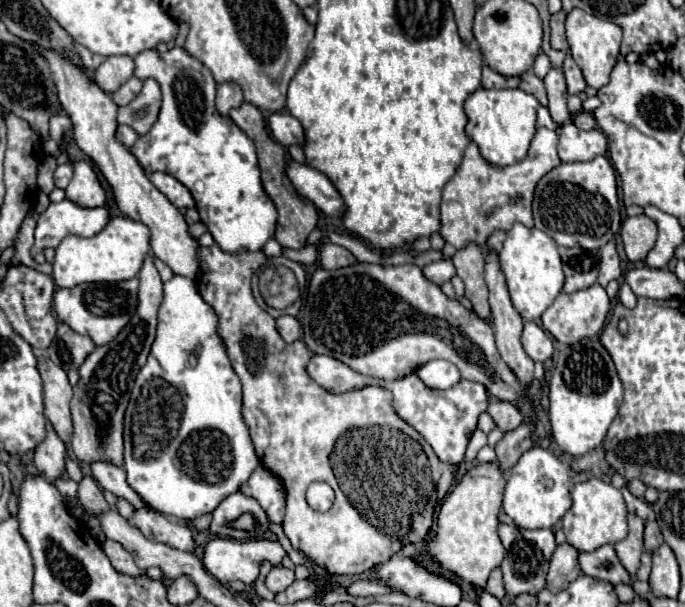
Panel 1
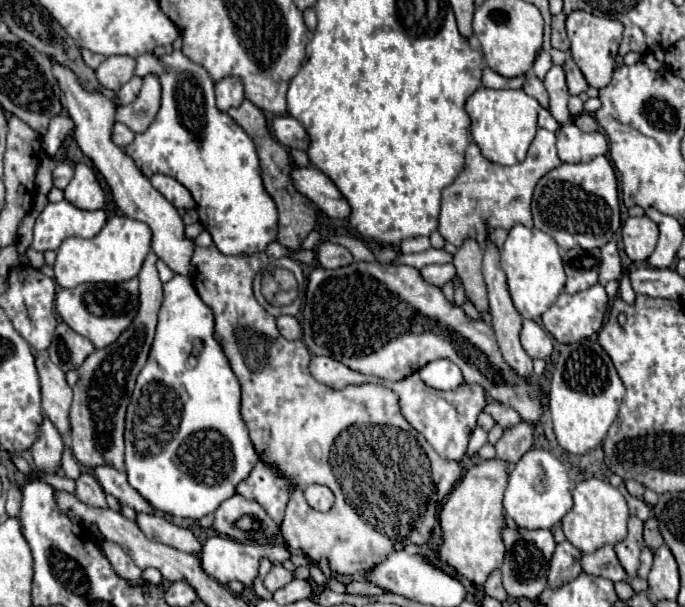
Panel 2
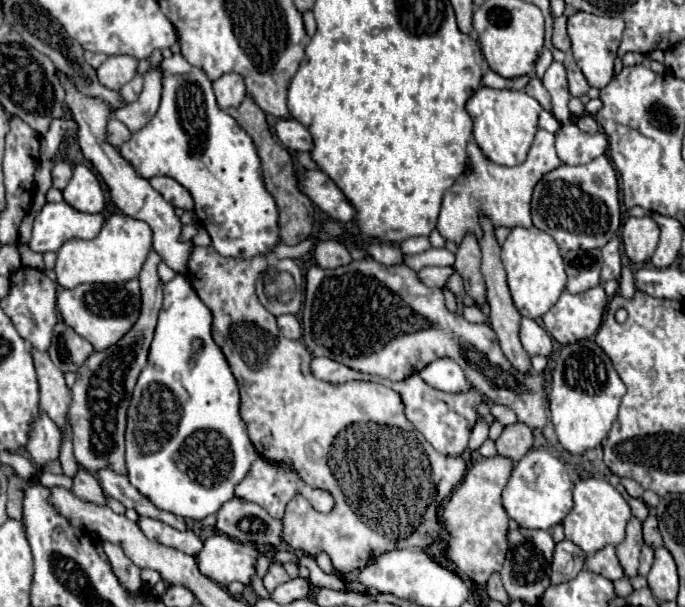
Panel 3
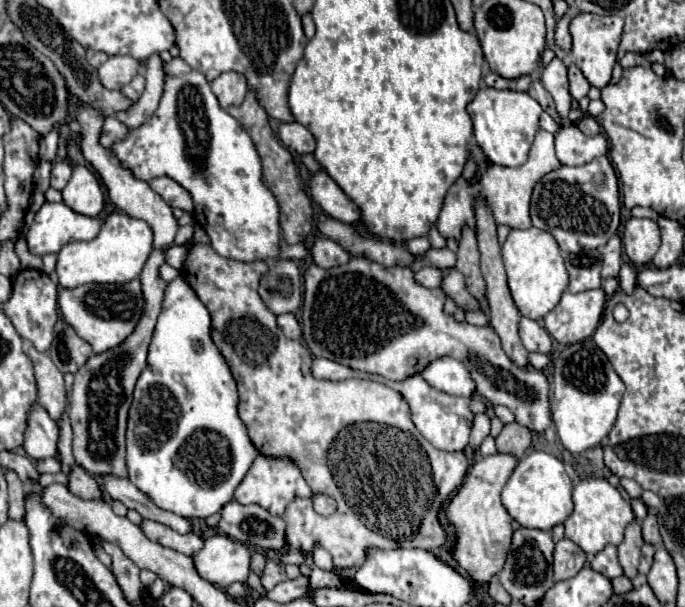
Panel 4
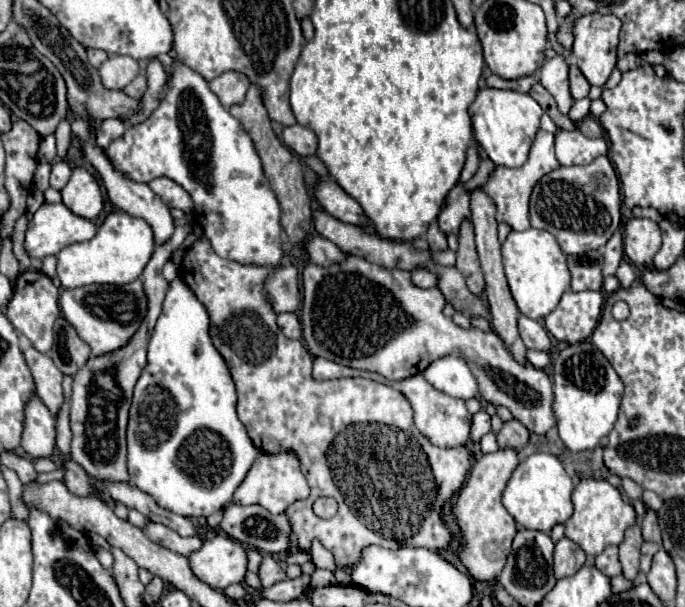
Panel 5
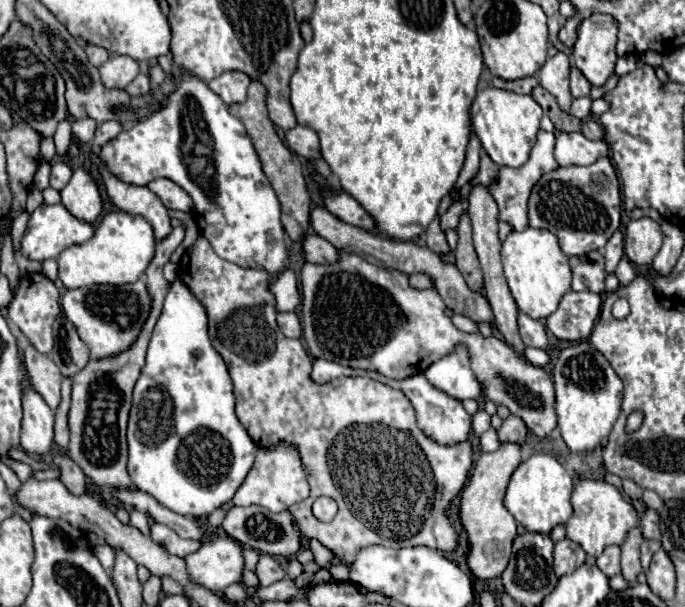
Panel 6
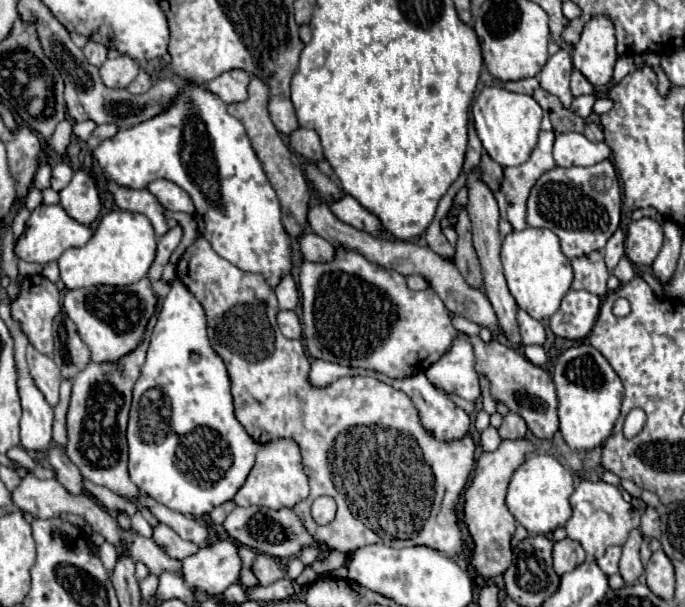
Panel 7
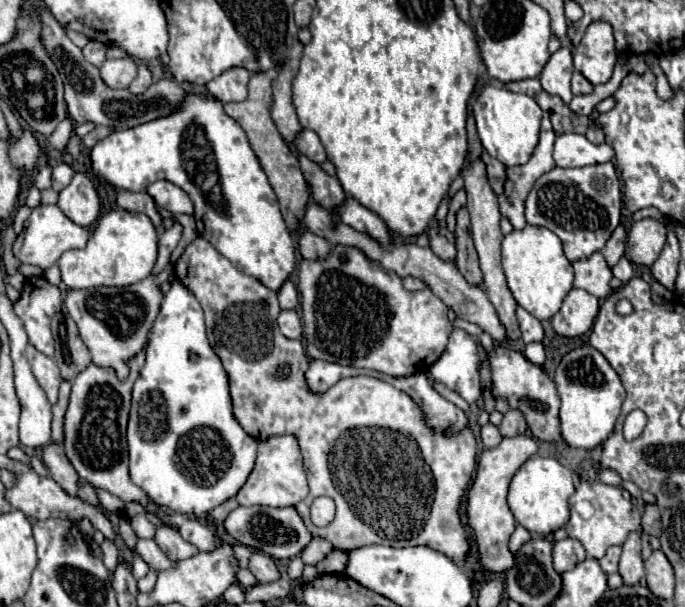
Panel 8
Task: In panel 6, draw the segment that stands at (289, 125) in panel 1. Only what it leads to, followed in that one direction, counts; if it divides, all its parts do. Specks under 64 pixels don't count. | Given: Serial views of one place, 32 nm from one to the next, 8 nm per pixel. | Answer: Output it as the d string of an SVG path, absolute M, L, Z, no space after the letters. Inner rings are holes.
M294 126L294 128L284 132L284 140L286 140L286 144L288 144L288 148L292 152L296 152L298 156L302 156L306 160L320 156L318 136L316 136L316 132L312 128Z

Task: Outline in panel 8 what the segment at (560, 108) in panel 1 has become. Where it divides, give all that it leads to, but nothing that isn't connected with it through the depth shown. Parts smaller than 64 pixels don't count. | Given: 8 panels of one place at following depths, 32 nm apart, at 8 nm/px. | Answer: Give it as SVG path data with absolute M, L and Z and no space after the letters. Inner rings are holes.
M560 48L550 56L546 62L542 74L540 74L540 84L548 94L556 94L562 98L564 104L570 104L572 92L570 92L570 78L572 78L574 66L572 66L572 54L568 48Z

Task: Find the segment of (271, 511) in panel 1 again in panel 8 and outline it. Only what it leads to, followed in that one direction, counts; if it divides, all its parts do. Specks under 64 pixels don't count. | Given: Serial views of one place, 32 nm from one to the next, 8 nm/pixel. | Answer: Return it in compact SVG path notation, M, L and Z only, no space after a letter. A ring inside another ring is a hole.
M274 436L274 438L260 442L256 466L250 472L246 484L236 494L236 502L240 506L260 504L260 506L284 508L284 506L296 506L306 496L308 496L308 482L306 482L306 472L302 468L302 454L300 454L296 438Z

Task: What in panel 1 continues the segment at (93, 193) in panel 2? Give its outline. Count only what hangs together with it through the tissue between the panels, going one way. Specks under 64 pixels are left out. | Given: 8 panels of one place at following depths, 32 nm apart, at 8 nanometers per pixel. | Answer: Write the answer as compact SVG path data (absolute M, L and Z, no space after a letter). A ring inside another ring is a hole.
M74 162L74 178L66 188L66 198L84 208L96 208L106 202L104 188L100 186L98 176L88 162Z

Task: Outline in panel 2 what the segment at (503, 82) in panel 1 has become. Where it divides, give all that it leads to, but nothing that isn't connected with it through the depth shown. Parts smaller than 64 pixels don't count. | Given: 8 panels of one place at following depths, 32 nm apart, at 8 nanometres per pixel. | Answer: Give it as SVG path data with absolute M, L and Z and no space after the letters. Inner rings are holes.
M484 68L484 72L482 72L482 86L486 86L486 88L520 88L522 82L524 82L524 76L508 80L490 68Z

